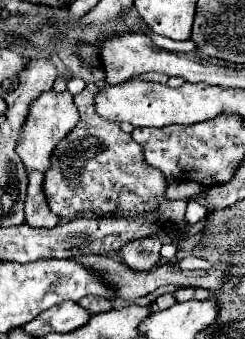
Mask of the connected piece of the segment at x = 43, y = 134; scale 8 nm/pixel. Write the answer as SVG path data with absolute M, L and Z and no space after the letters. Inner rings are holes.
M49 90L45 94L41 94L41 98L37 98L37 102L33 102L33 106L29 106L29 118L25 118L25 130L21 130L21 138L17 142L17 154L23 160L25 168L47 172L49 156L51 156L53 148L77 124L77 118L79 118L77 106L73 102L73 96L67 90L65 92Z

